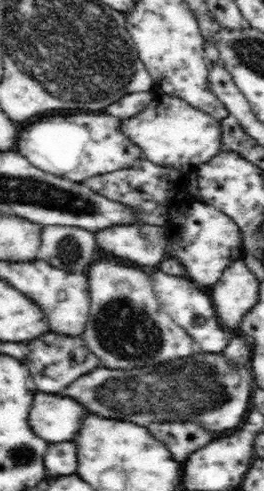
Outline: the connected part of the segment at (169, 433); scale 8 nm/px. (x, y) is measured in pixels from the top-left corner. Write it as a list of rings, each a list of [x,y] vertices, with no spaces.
[[[155,422],[146,428],[151,430],[151,435],[155,434],[154,438],[165,442],[179,462],[213,440],[213,434],[207,434],[201,425],[192,422]]]

